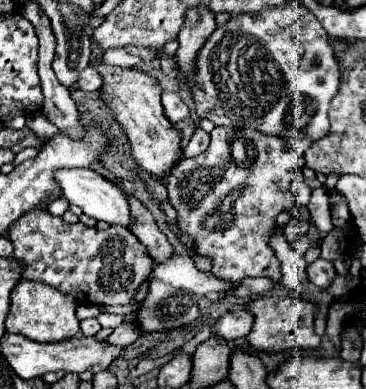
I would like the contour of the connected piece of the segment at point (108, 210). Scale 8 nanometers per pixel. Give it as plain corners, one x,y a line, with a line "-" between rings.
61,168
55,172
55,180
57,180
63,196
69,200
69,204
81,206
87,216
109,222
109,224
121,224
121,226
131,224
129,204
127,204
125,194
113,182
107,182
105,178
101,178
97,172
93,172
89,168
67,168
67,170

